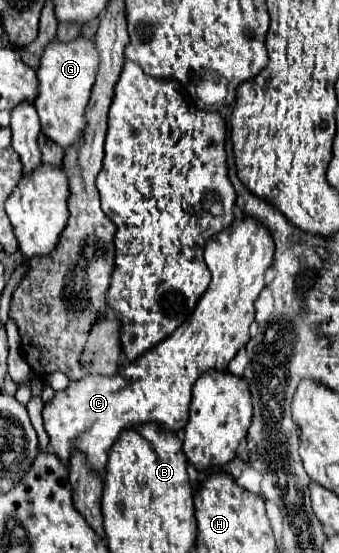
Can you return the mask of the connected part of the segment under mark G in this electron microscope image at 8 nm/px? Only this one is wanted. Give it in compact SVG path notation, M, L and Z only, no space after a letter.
M78 36L72 42L64 44L58 38L54 38L44 48L40 66L36 70L38 96L34 100L34 106L42 122L42 132L62 148L68 148L70 144L74 144L82 128L86 126L84 110L90 100L90 90L94 86L96 72L98 72L98 50L94 46L94 40Z

